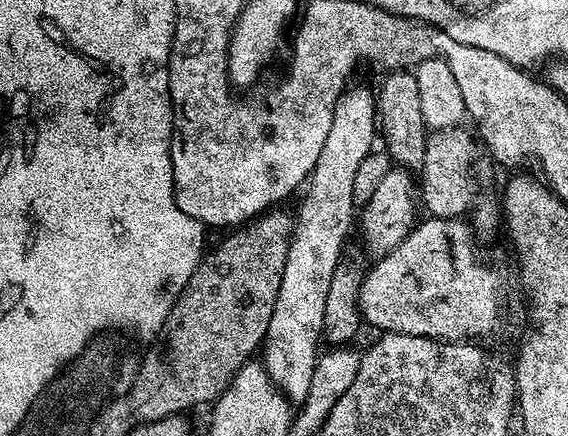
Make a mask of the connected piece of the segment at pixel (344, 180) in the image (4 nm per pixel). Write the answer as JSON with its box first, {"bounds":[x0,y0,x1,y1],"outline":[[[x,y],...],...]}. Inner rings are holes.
{"bounds":[265,87,377,402],"outline":[[[348,87],[333,110],[333,126],[329,126],[329,138],[325,138],[321,158],[317,158],[315,171],[306,181],[307,193],[304,194],[303,201],[299,204],[299,213],[297,211],[294,213],[289,254],[281,276],[281,290],[277,296],[277,306],[273,308],[273,318],[269,322],[267,331],[265,367],[271,379],[279,385],[283,395],[292,402],[302,402],[309,392],[315,361],[321,352],[325,302],[329,293],[329,284],[333,279],[334,271],[344,259],[342,257],[343,243],[346,242],[351,228],[353,232],[353,225],[357,220],[357,205],[353,202],[353,177],[357,174],[357,166],[361,166],[361,161],[377,144],[376,93],[372,89],[370,92],[367,88],[355,87]]]}

